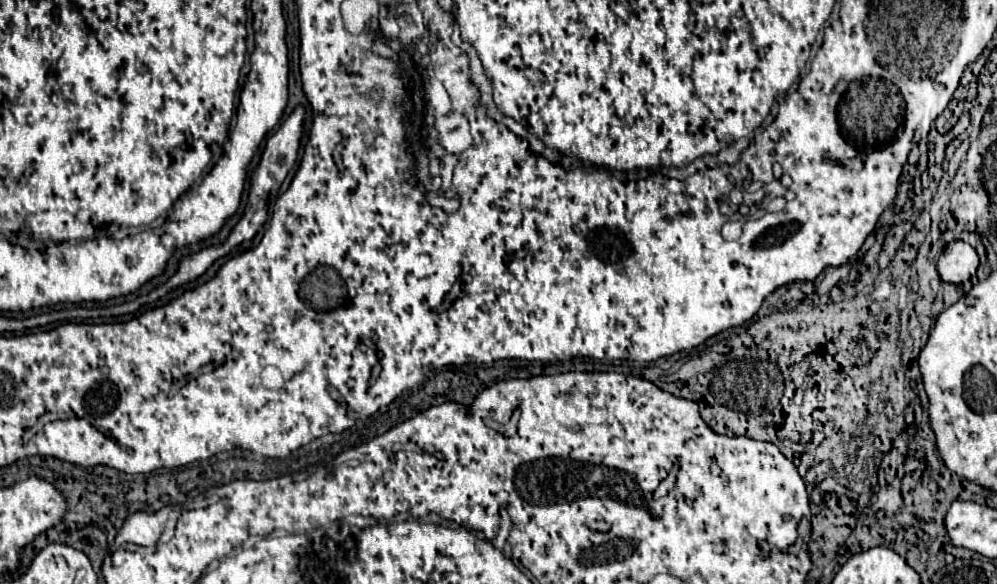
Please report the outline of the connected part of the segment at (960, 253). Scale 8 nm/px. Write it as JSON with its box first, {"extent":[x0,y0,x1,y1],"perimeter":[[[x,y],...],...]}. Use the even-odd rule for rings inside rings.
{"extent":[938,239,978,285],"perimeter":[[[960,239],[948,243],[938,261],[938,273],[942,281],[954,285],[968,283],[976,275],[976,269],[978,269],[978,255],[974,247],[970,247]]]}

